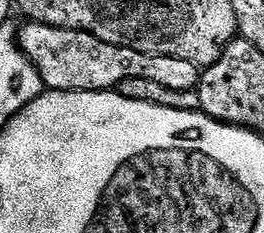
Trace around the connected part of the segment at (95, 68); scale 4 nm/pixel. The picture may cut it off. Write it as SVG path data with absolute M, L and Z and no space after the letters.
M28 21L27 27L20 29L17 41L25 57L37 68L44 87L47 90L64 90L73 92L89 92L90 90L114 91L121 84L121 80L153 80L165 88L174 88L179 92L189 92L199 85L201 67L189 64L189 60L177 60L174 56L153 56L145 52L133 52L133 48L121 48L117 44L105 44L105 40L97 40L97 36L86 34L80 30L62 30L46 26L40 22Z

